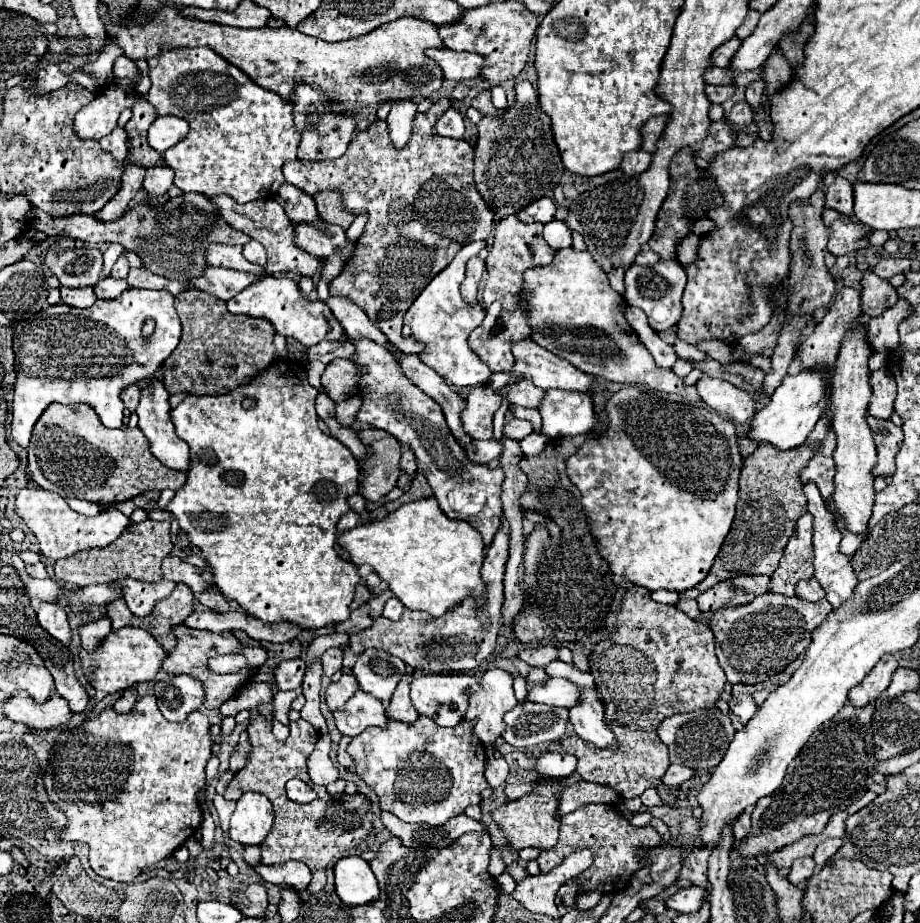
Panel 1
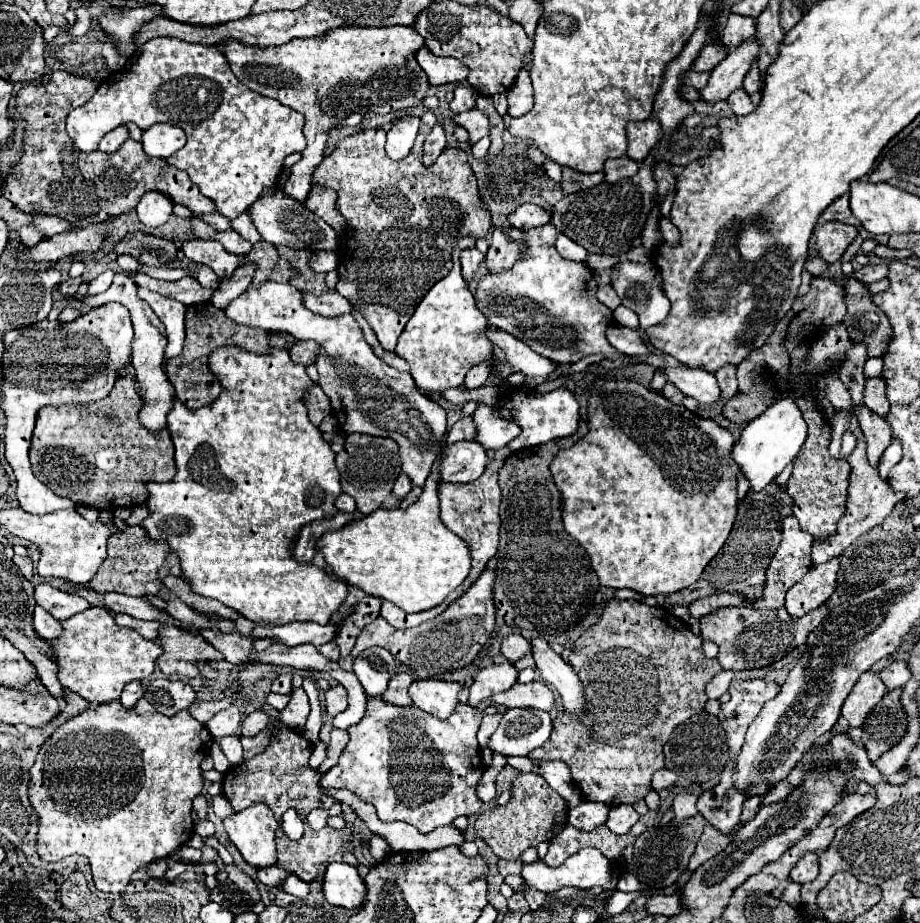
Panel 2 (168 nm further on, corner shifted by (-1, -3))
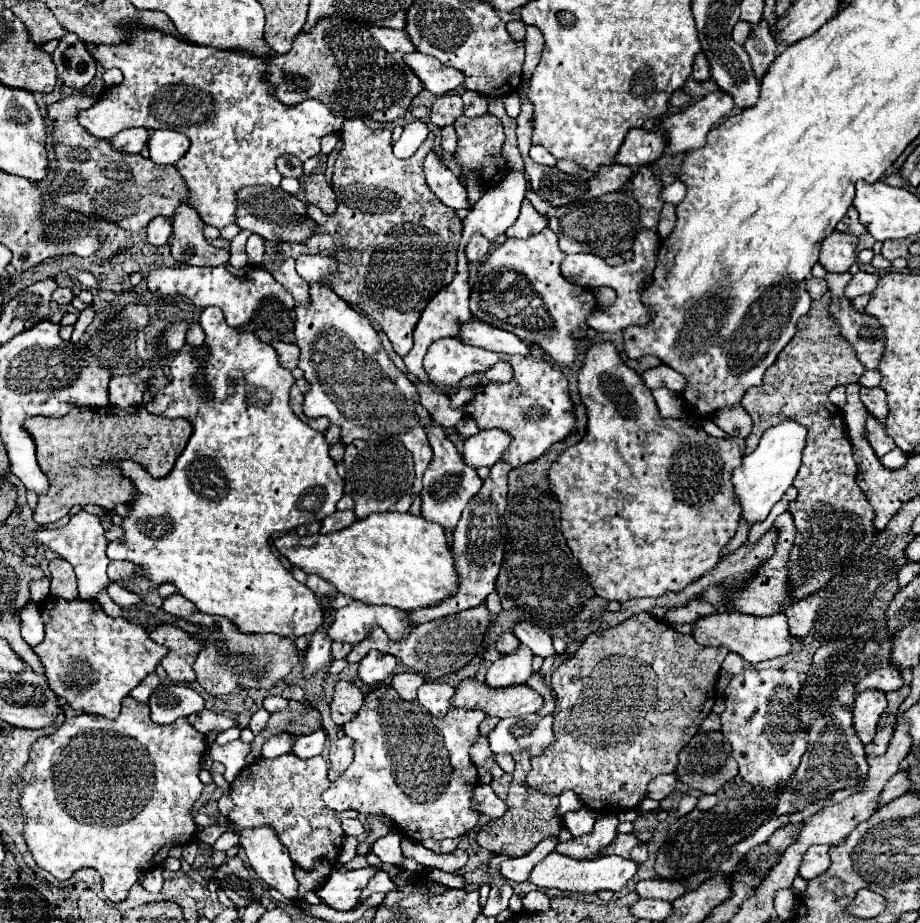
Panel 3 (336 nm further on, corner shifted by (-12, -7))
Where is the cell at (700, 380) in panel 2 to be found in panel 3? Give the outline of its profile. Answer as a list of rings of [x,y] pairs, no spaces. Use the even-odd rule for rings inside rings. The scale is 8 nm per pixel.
[[[664,364],[646,370],[646,374],[642,374],[642,380],[650,390],[662,388],[662,386],[670,388],[672,392],[678,392],[678,394],[682,394],[686,390],[686,376],[682,376],[680,372],[676,372],[670,366],[664,366]]]

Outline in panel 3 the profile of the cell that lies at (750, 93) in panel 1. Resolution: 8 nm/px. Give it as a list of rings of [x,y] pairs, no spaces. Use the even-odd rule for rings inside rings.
[[[762,20],[760,24],[756,24],[752,28],[752,32],[744,44],[744,50],[750,56],[756,78],[762,80],[762,76],[768,72],[768,66],[776,58],[776,50],[778,50],[778,44],[776,44],[766,20]]]

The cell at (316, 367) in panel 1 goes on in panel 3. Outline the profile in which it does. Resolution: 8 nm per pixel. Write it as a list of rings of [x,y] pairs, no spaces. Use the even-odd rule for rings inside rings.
[[[272,342],[272,346],[276,348],[276,352],[280,354],[282,366],[288,370],[298,368],[298,360],[300,360],[300,348],[296,344],[286,344],[286,342]]]

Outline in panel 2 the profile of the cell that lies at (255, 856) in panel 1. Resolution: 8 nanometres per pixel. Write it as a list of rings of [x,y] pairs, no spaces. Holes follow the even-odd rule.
[[[271,866],[271,868],[263,868],[257,872],[257,878],[269,886],[269,888],[281,888],[281,884],[285,882],[285,878],[289,876],[287,870],[279,868],[279,866]]]

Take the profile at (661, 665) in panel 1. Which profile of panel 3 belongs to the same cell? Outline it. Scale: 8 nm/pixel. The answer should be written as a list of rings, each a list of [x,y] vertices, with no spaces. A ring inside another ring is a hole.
[[[642,612],[636,614],[616,626],[610,626],[608,630],[602,632],[592,632],[578,648],[578,652],[566,660],[554,674],[552,674],[552,688],[556,694],[556,710],[554,710],[554,734],[556,742],[538,758],[532,760],[532,770],[530,778],[526,778],[526,784],[532,788],[538,788],[544,794],[560,794],[562,790],[570,788],[578,794],[582,804],[598,814],[616,814],[616,812],[626,812],[632,808],[638,808],[638,804],[648,798],[648,782],[660,774],[672,774],[678,764],[678,752],[688,744],[688,740],[698,732],[700,724],[706,720],[706,716],[712,712],[714,700],[716,700],[716,682],[718,682],[718,672],[724,656],[728,654],[726,648],[706,648],[700,646],[692,634],[680,634],[674,630],[674,626],[666,624],[664,620],[658,620],[656,616]]]

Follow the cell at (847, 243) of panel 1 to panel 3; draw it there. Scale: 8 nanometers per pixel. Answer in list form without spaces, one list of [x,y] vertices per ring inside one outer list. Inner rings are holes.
[[[834,230],[822,240],[820,264],[828,272],[848,272],[848,268],[856,262],[856,246],[858,236]]]

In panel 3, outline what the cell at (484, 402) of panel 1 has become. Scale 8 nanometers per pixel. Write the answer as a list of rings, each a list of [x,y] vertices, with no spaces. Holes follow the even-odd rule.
[[[410,512],[370,514],[332,534],[284,534],[274,544],[294,566],[306,574],[322,574],[340,594],[364,604],[390,604],[414,612],[436,606],[458,592],[458,572],[444,528]]]

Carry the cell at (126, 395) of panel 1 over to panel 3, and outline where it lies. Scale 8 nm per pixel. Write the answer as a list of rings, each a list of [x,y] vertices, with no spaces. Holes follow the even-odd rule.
[[[116,406],[106,408],[72,408],[62,418],[46,418],[46,416],[34,416],[26,420],[26,430],[36,440],[36,458],[42,468],[42,472],[48,476],[50,492],[38,500],[38,506],[34,510],[34,520],[40,526],[46,526],[50,522],[58,522],[62,516],[70,512],[72,506],[86,506],[96,504],[104,510],[114,510],[118,504],[130,504],[136,496],[136,488],[130,478],[126,478],[120,468],[116,466],[118,460],[132,460],[136,464],[142,464],[146,472],[154,478],[164,478],[172,472],[176,458],[182,454],[190,434],[192,426],[186,420],[166,420],[162,416],[150,414],[144,406],[130,406],[126,410],[120,410]]]

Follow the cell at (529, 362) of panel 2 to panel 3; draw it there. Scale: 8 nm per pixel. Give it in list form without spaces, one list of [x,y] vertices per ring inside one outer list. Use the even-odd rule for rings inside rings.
[[[470,320],[470,324],[462,326],[460,340],[470,346],[478,346],[490,352],[508,352],[508,354],[530,356],[530,346],[522,342],[518,336],[514,336],[512,332],[494,328],[486,322],[478,322],[478,320]]]

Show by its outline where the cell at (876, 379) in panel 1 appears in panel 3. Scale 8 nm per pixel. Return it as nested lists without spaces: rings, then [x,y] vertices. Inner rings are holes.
[[[860,388],[860,398],[866,404],[868,412],[878,418],[880,422],[888,416],[888,404],[886,404],[886,392],[882,388]]]

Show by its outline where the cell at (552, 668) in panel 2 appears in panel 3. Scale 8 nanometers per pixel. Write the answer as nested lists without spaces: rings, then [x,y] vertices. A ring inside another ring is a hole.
[[[528,622],[518,624],[514,628],[514,636],[518,636],[518,640],[522,644],[526,644],[536,656],[542,656],[542,658],[556,656],[556,650],[552,646],[552,638],[544,630],[540,630],[540,628],[536,628],[536,626],[528,624]]]

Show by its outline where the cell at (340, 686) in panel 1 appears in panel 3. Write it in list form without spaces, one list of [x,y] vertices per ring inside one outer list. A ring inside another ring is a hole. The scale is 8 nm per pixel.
[[[338,682],[332,696],[332,720],[342,726],[356,718],[364,702],[364,694],[350,682]]]

